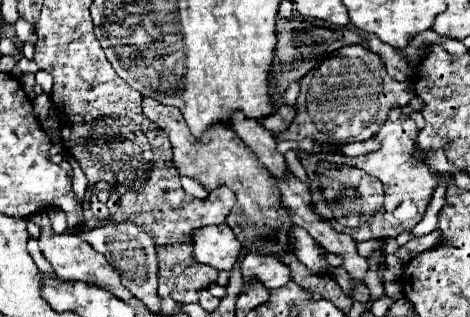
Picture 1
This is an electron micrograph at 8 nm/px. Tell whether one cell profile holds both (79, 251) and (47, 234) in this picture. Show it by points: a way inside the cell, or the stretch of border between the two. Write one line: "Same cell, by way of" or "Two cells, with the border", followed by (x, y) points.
Same cell, by way of (59, 257)

